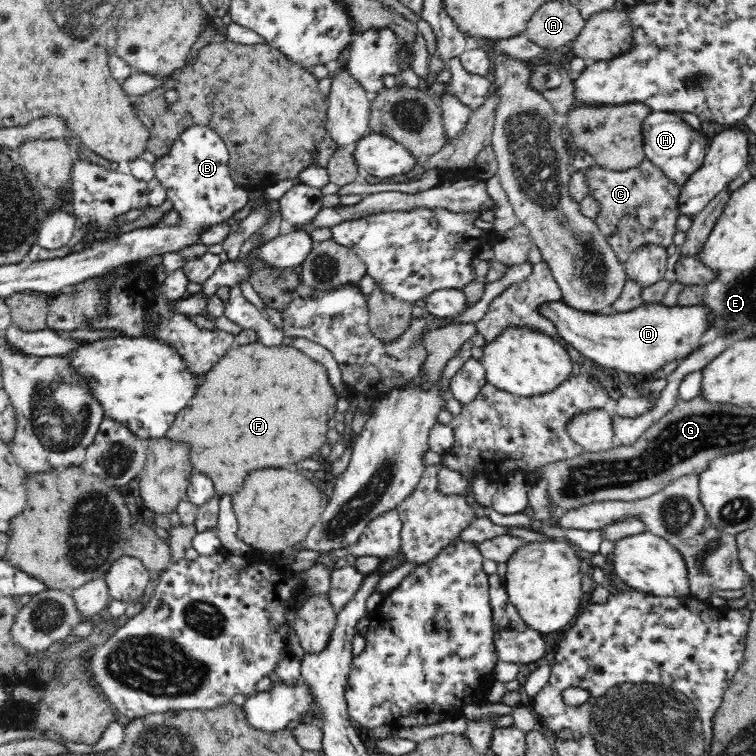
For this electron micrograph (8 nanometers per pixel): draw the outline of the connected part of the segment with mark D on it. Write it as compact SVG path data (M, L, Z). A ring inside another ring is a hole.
M548 302L540 311L550 318L560 336L566 342L570 342L580 353L594 360L606 368L615 368L621 374L643 374L651 376L660 370L668 362L683 360L690 354L694 354L702 346L702 336L712 328L712 309L706 303L695 305L680 305L676 303L666 306L660 303L647 303L624 313L604 316L596 312L581 311L566 305L564 302Z

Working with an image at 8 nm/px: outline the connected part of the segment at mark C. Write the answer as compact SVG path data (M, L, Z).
M649 160L623 171L604 169L596 164L583 171L588 197L598 203L597 215L593 218L598 230L609 242L617 259L624 264L639 246L652 243L672 250L676 222L682 214L680 209L681 189L672 184L662 171Z

